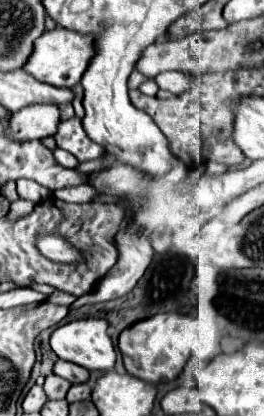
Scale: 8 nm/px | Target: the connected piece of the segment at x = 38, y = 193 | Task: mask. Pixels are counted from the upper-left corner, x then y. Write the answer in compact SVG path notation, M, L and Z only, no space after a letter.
M20 178L20 180L16 180L16 184L18 184L18 194L20 194L20 198L34 200L36 204L42 202L42 200L46 200L46 198L52 194L50 190L46 190L44 186L38 186L38 182L28 180L28 178Z

